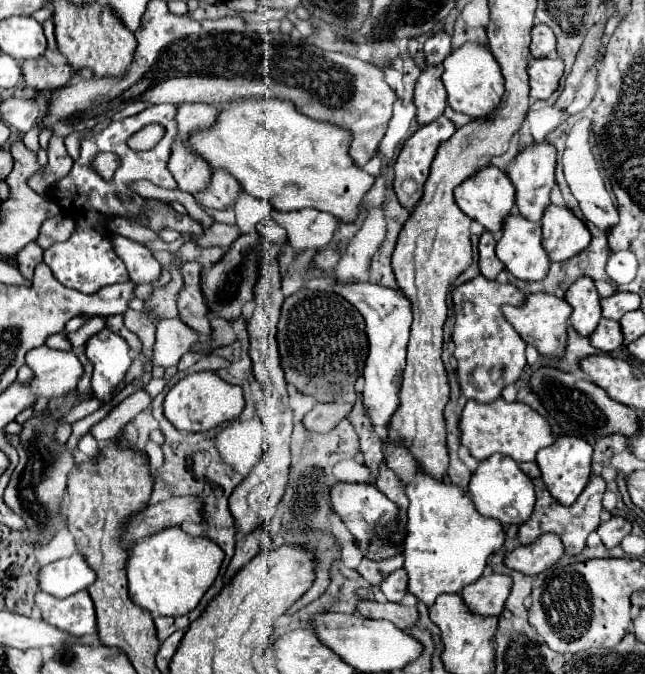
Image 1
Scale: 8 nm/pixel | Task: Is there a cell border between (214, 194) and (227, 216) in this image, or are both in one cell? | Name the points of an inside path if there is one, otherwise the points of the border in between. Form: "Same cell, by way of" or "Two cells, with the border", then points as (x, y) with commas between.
Two cells, with the border (204, 207), (211, 207), (214, 209), (221, 210), (224, 210), (226, 207), (234, 207)

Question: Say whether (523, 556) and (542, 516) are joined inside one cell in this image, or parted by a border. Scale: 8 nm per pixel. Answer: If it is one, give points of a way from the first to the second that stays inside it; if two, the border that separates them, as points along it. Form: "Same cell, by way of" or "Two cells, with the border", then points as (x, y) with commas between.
Two cells, with the border (522, 545), (532, 544), (545, 534), (556, 534), (564, 546), (565, 555)

